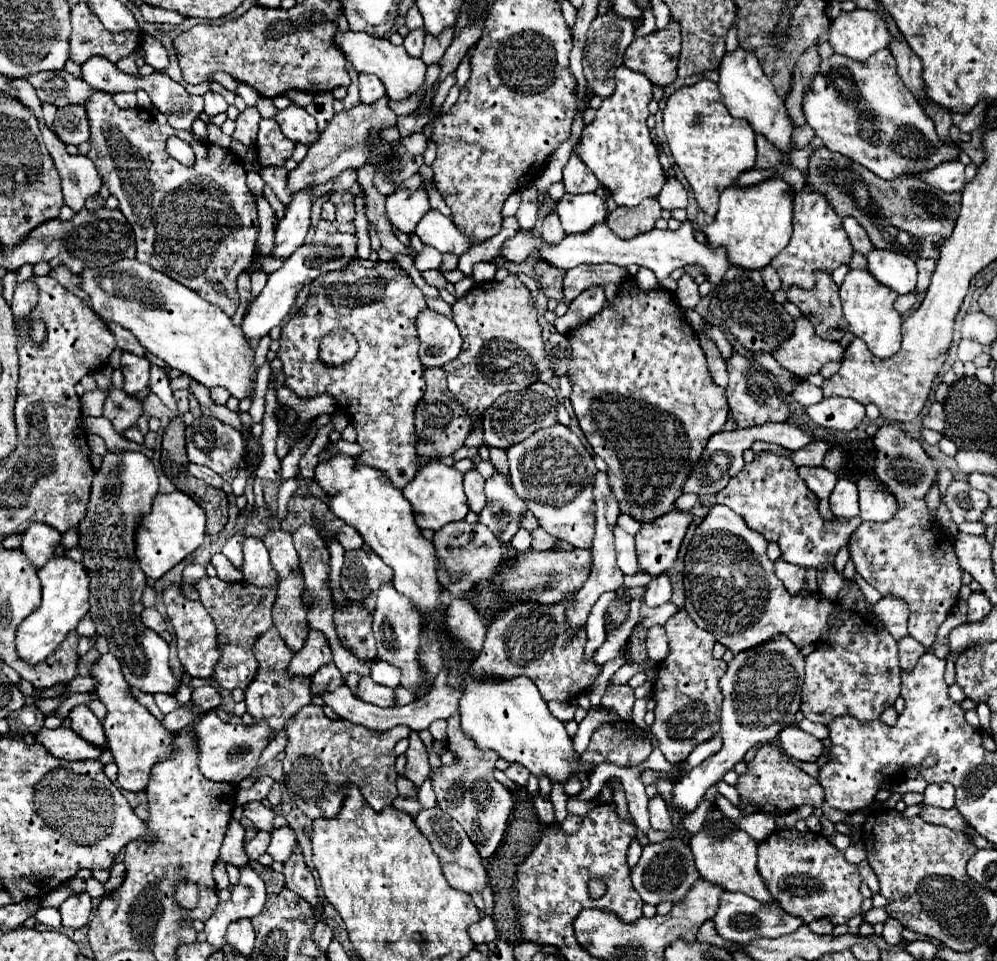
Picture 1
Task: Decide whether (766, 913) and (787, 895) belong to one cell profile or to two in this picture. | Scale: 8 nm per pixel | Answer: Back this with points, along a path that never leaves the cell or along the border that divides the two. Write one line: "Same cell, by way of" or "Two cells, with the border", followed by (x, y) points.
Two cells, with the border (776, 903), (779, 903), (779, 906), (785, 912), (788, 912), (789, 914), (792, 914), (796, 917), (801, 917), (801, 920), (804, 920), (804, 925)

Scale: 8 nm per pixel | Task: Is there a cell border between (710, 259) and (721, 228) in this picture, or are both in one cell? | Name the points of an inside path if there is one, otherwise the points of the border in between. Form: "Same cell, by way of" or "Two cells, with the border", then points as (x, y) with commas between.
Two cells, with the border (707, 243), (712, 249), (724, 248), (725, 252), (727, 253), (728, 263), (730, 265)

